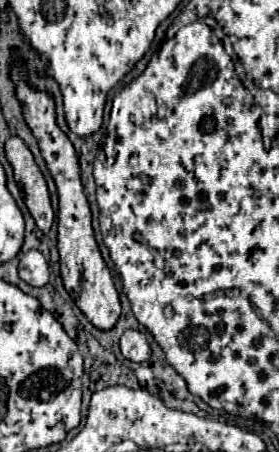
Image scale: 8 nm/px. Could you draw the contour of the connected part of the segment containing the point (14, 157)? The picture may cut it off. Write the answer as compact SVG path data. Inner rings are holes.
M11 136L5 142L5 156L7 156L9 164L13 166L15 182L23 192L25 206L29 208L31 216L35 218L37 228L43 234L49 234L49 228L53 224L53 208L51 208L45 178L33 160L33 154L29 152L29 148L25 146L25 142L19 136Z

